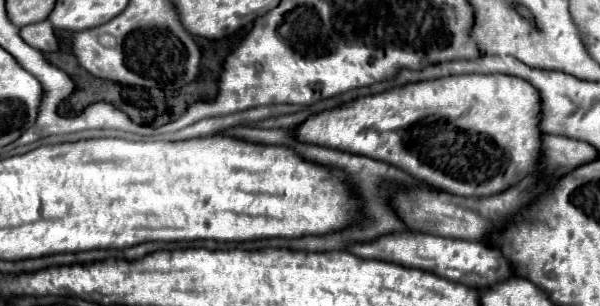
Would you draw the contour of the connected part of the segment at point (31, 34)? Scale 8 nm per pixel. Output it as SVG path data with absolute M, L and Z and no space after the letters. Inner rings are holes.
M43 20L43 22L35 22L35 24L27 24L23 28L19 28L19 36L31 44L33 48L41 50L41 52L53 52L59 48L57 38L53 34L53 26Z

